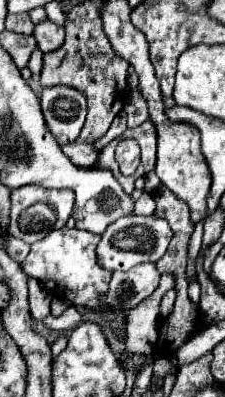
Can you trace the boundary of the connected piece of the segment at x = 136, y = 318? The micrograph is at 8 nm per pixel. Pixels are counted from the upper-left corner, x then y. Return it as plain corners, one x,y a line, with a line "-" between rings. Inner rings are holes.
163,274
157,290
145,298
139,306
135,306
127,314
127,340
125,346
137,354
153,354
155,352
155,338
157,338
157,316
159,316
159,302
167,290
175,286
173,274

